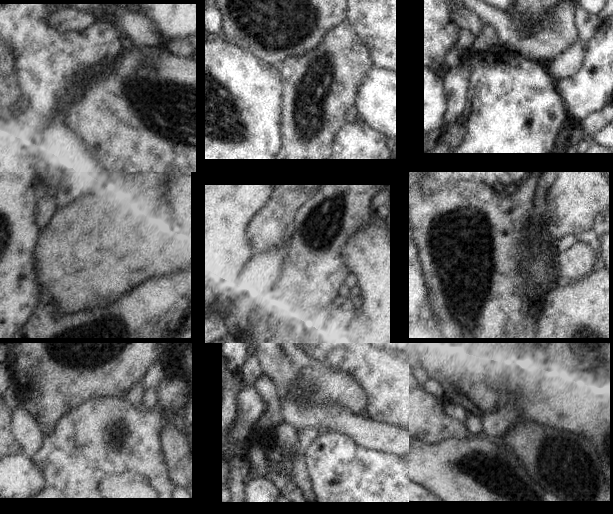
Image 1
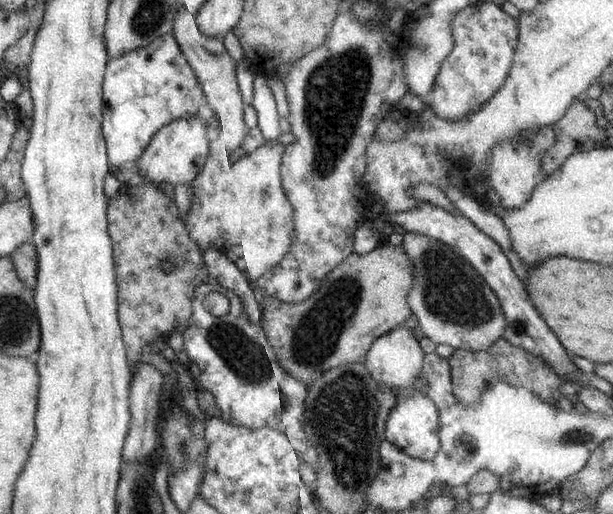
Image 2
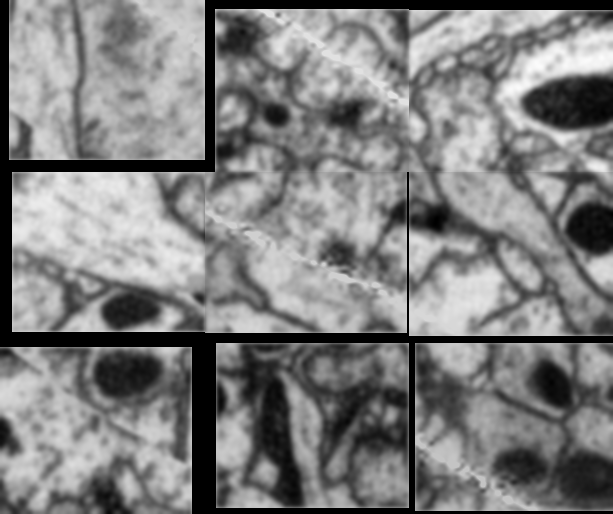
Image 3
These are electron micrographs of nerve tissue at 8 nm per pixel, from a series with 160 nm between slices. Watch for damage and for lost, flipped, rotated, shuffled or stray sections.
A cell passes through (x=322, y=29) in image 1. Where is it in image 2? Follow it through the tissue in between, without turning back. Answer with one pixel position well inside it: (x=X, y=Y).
(x=289, y=11)

